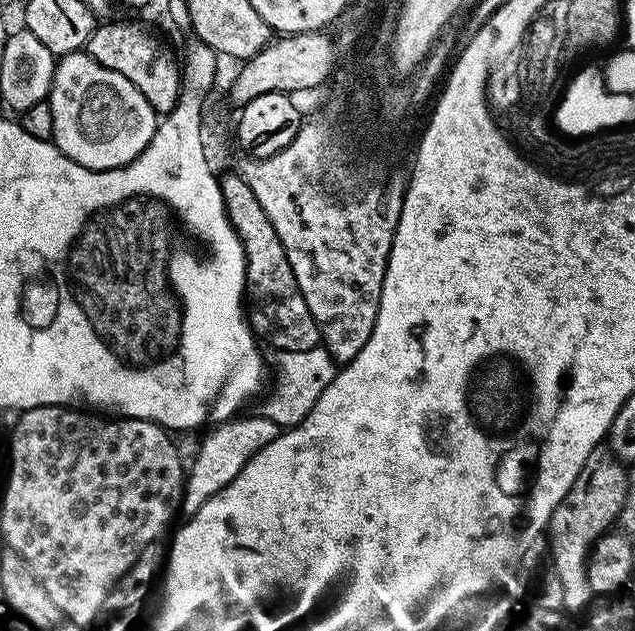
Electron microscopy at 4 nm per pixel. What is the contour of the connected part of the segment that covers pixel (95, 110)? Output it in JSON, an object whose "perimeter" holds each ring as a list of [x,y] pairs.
{"perimeter":[[[87,52],[59,55],[56,63],[56,71],[52,77],[52,87],[50,88],[46,101],[50,104],[50,112],[54,114],[52,141],[56,143],[57,148],[59,148],[67,158],[91,170],[117,170],[120,166],[126,166],[128,163],[133,162],[134,159],[148,147],[158,125],[156,109],[149,104],[146,100],[146,96],[142,96],[142,92],[138,92],[138,88],[134,88],[134,84],[130,84],[130,80],[126,80],[126,76],[122,76],[102,64],[98,64],[98,60],[94,60],[92,55]]]}

